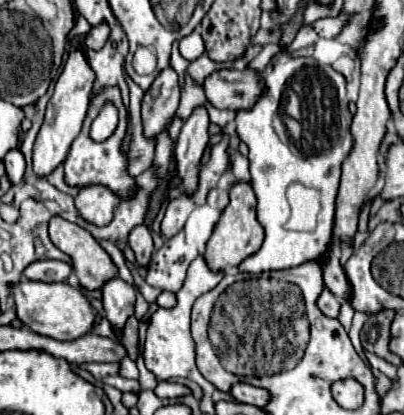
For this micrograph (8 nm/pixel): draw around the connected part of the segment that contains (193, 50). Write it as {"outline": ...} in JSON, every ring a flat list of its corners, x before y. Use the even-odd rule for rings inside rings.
{"outline":[[196,30,180,40,180,54,190,62,204,54,204,42,202,42,202,38,200,38,200,34]]}

